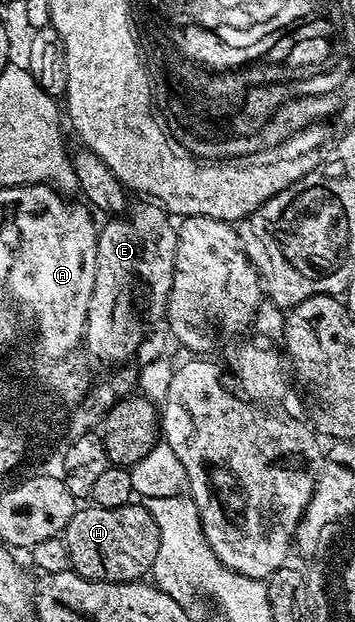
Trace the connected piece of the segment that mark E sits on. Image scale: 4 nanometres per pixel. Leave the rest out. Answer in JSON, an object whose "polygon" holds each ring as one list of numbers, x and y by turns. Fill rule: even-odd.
{"polygon":[[141,200,128,211,127,216,117,216,97,232,95,252,95,288,91,288,91,300,87,304,83,347,97,362,125,364,141,346,141,341,149,334,149,329,157,321,164,319,169,304,169,293,173,283,175,268,175,248,177,232,164,206,153,200]]}

